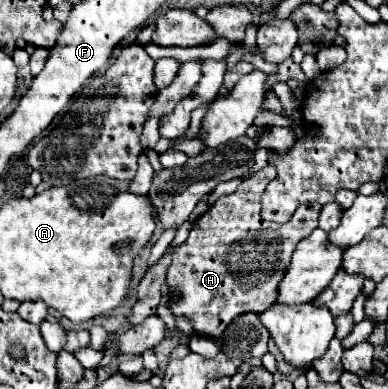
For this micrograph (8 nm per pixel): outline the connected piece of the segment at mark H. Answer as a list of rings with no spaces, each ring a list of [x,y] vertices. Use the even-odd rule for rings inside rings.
[[[265,166],[261,172],[245,180],[233,194],[219,198],[199,220],[195,220],[189,238],[181,244],[173,256],[167,270],[167,284],[177,286],[183,292],[181,300],[169,300],[175,318],[189,318],[195,332],[209,338],[219,338],[233,318],[253,312],[261,314],[277,298],[277,286],[287,270],[291,254],[299,242],[315,226],[319,216],[319,204],[303,204],[287,222],[287,232],[283,224],[263,222],[259,218],[261,194],[275,178],[275,168]],[[283,234],[295,240],[283,240]]]

